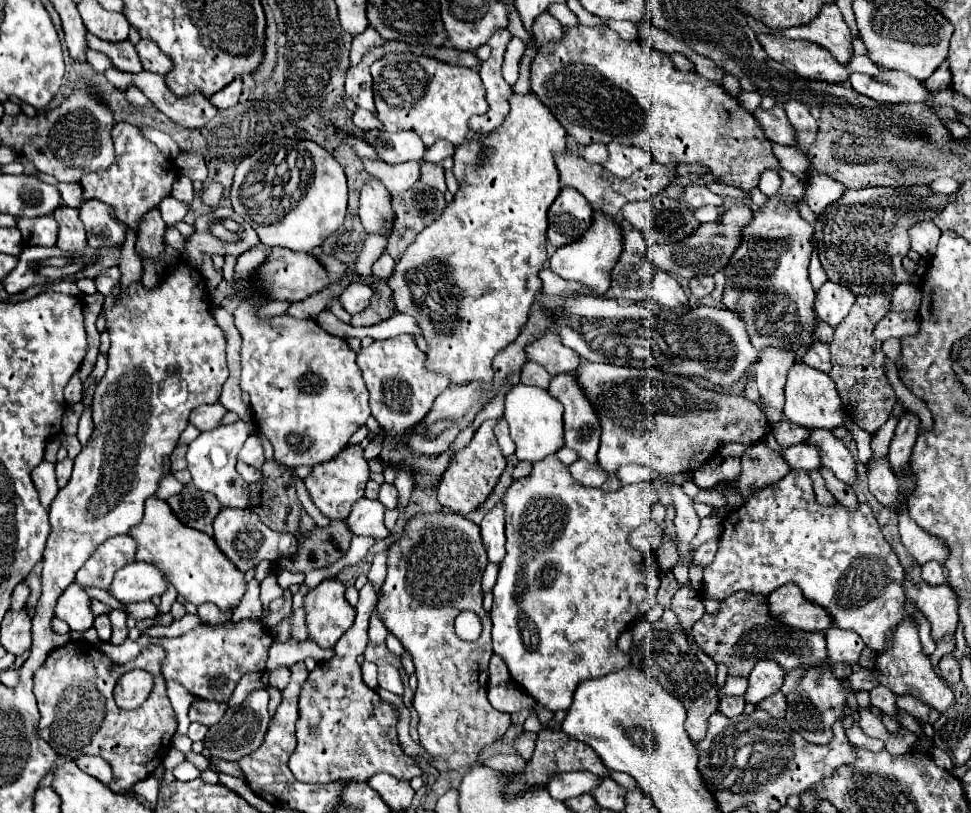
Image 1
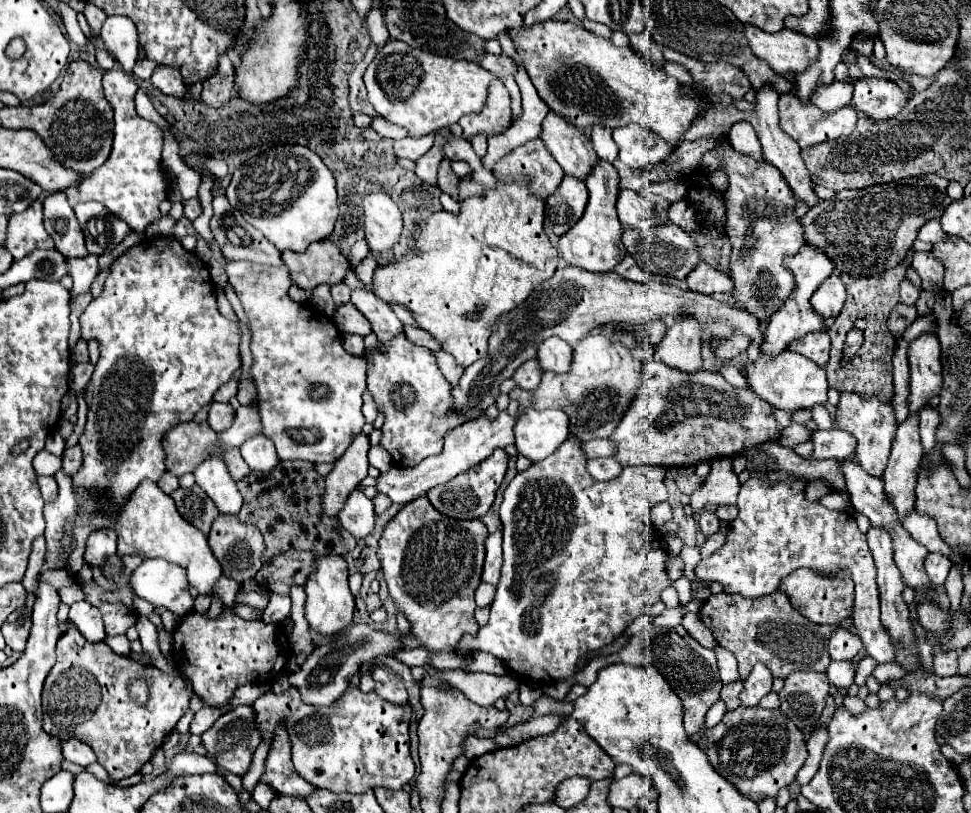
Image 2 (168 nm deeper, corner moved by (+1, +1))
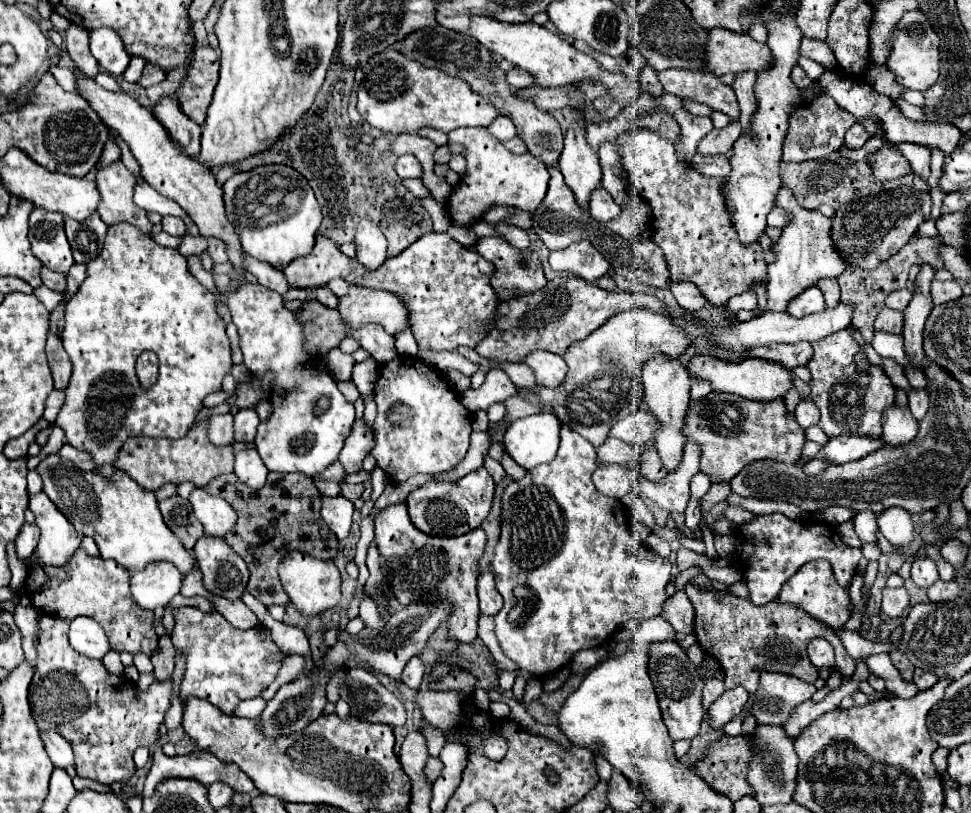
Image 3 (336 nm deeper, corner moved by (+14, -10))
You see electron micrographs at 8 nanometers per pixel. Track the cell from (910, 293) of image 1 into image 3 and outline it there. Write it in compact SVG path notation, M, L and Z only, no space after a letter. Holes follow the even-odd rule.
M900 288L900 290L894 290L894 292L888 296L886 306L892 308L892 310L900 310L900 312L902 312L902 310L908 306L910 298L912 298L912 292L910 292L908 288Z

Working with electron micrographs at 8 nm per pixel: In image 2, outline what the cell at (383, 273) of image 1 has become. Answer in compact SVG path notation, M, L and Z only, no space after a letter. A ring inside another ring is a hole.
M371 253L369 257L365 257L365 259L355 267L357 277L359 277L363 283L369 285L369 283L373 281L373 271L377 269L379 261L381 261L381 255L379 255L379 253Z

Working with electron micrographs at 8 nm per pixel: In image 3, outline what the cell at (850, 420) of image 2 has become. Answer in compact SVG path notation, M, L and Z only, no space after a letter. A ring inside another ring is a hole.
M848 326L822 342L812 344L812 360L808 360L810 378L810 398L822 412L820 428L826 434L868 434L878 436L882 432L882 412L894 404L894 384L886 376L884 368L870 364L866 376L856 372L856 354L860 352L858 342L852 338L854 326Z

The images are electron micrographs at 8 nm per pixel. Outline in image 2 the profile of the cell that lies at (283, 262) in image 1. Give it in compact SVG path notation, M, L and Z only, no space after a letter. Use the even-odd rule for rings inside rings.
M327 239L309 245L303 253L281 251L281 259L289 267L291 281L305 291L313 291L323 283L341 283L345 271L351 267L339 247Z

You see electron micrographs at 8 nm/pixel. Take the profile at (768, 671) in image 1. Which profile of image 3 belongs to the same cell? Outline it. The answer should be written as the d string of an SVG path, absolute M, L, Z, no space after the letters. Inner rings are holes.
M736 686L732 690L724 690L718 698L716 698L716 704L712 704L712 708L708 708L708 724L718 730L722 728L726 722L734 720L740 710L744 708L748 700L748 692L742 688L742 686Z

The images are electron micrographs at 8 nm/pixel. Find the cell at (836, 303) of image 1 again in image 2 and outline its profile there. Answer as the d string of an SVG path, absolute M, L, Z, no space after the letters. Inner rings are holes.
M839 275L827 277L827 281L811 295L811 305L821 317L837 317L845 305L847 289Z

